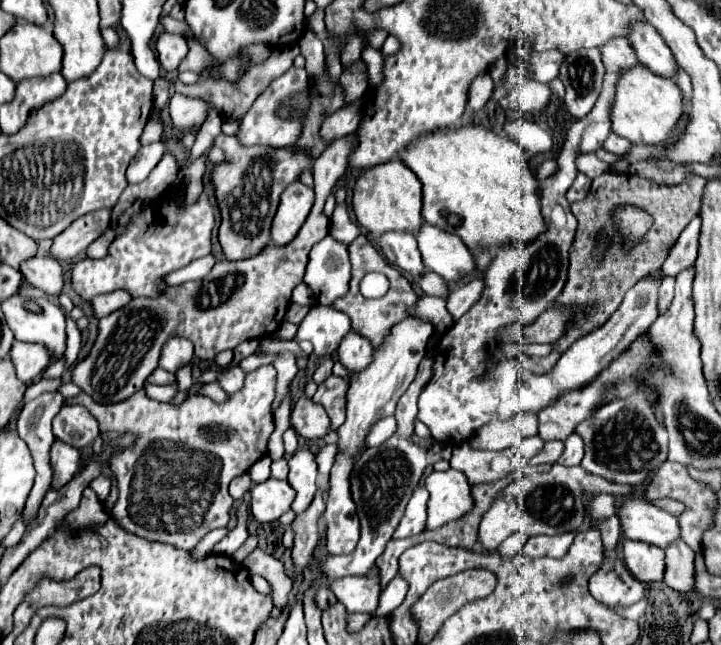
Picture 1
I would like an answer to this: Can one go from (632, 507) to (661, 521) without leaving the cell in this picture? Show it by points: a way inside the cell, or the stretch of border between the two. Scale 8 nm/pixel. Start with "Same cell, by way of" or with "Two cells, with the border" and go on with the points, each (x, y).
Same cell, by way of (657, 517)

